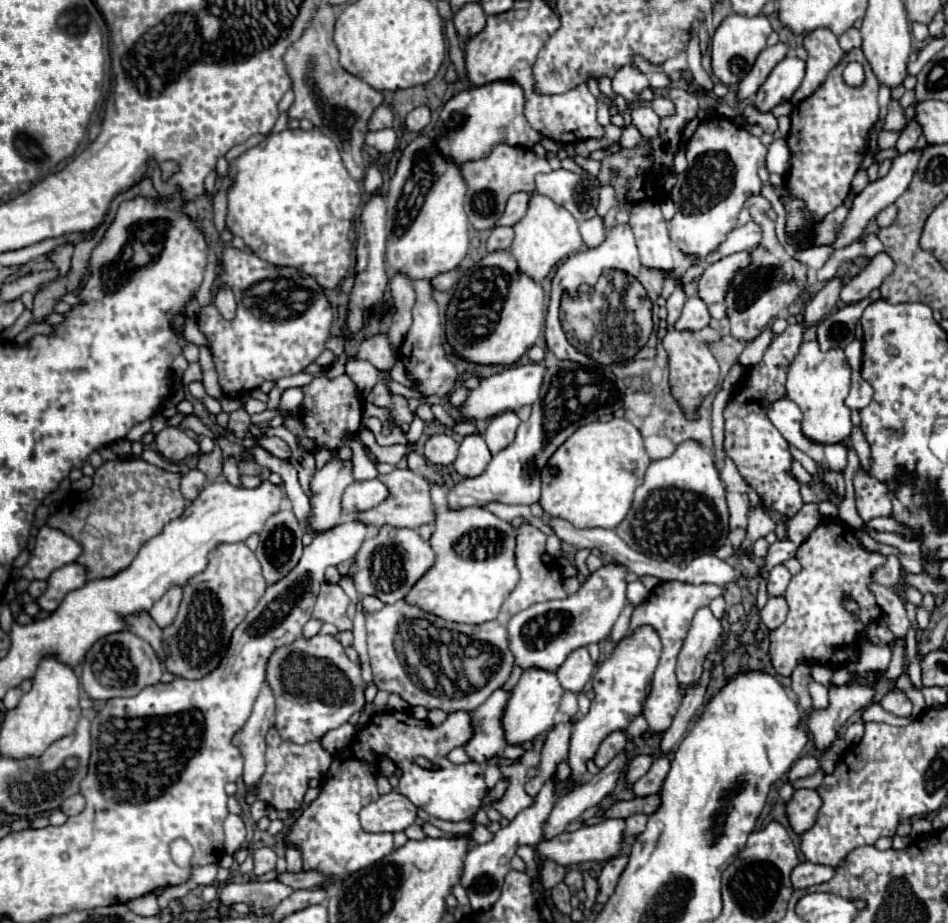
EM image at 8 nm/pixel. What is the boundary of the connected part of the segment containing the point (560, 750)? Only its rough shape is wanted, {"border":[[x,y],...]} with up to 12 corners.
{"border":[[563,720],[545,734],[541,768],[525,782],[537,796],[557,764],[569,754],[571,722]]}

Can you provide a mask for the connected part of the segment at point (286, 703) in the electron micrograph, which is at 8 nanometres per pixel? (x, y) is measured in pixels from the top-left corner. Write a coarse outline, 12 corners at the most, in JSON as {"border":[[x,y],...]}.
{"border":[[331,634],[269,656],[273,728],[319,740],[365,704],[361,666]]}

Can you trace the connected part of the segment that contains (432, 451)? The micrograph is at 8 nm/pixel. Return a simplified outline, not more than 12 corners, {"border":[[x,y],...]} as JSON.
{"border":[[449,434],[425,442],[425,458],[449,466],[457,458],[457,442]]}

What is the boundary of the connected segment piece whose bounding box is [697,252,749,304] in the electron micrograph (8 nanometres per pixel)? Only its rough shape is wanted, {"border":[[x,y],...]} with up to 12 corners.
{"border":[[749,252],[731,254],[705,268],[699,298],[723,302],[737,270],[749,266]]}

